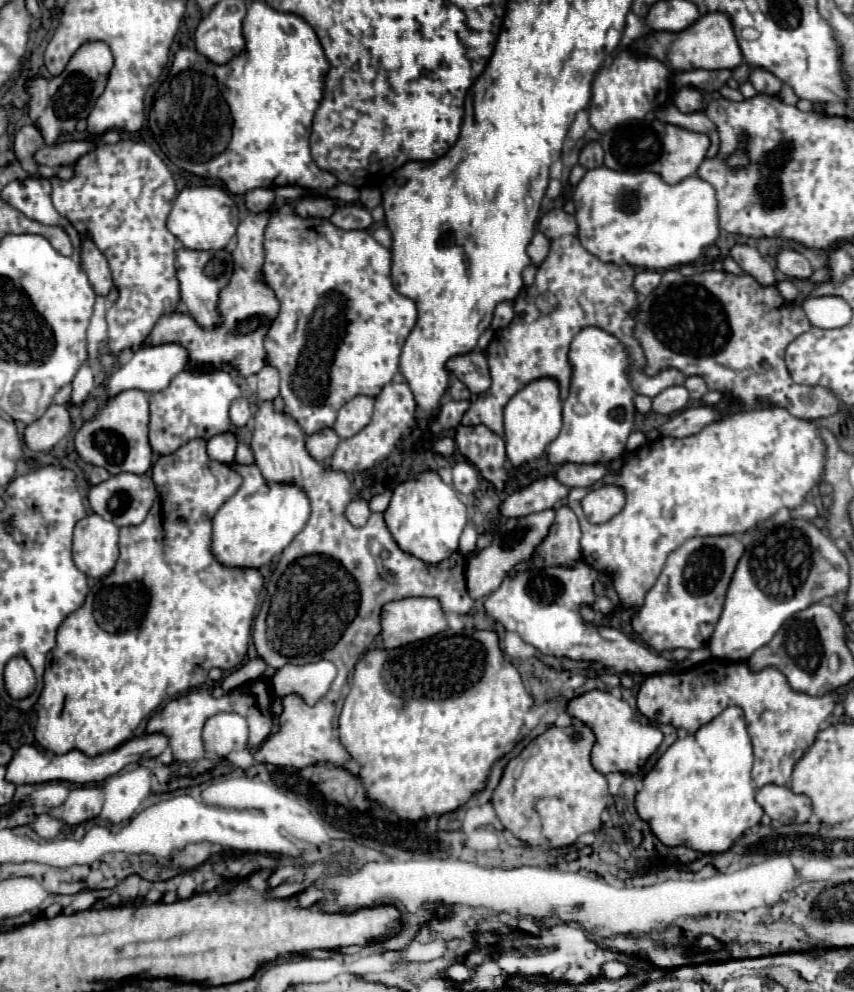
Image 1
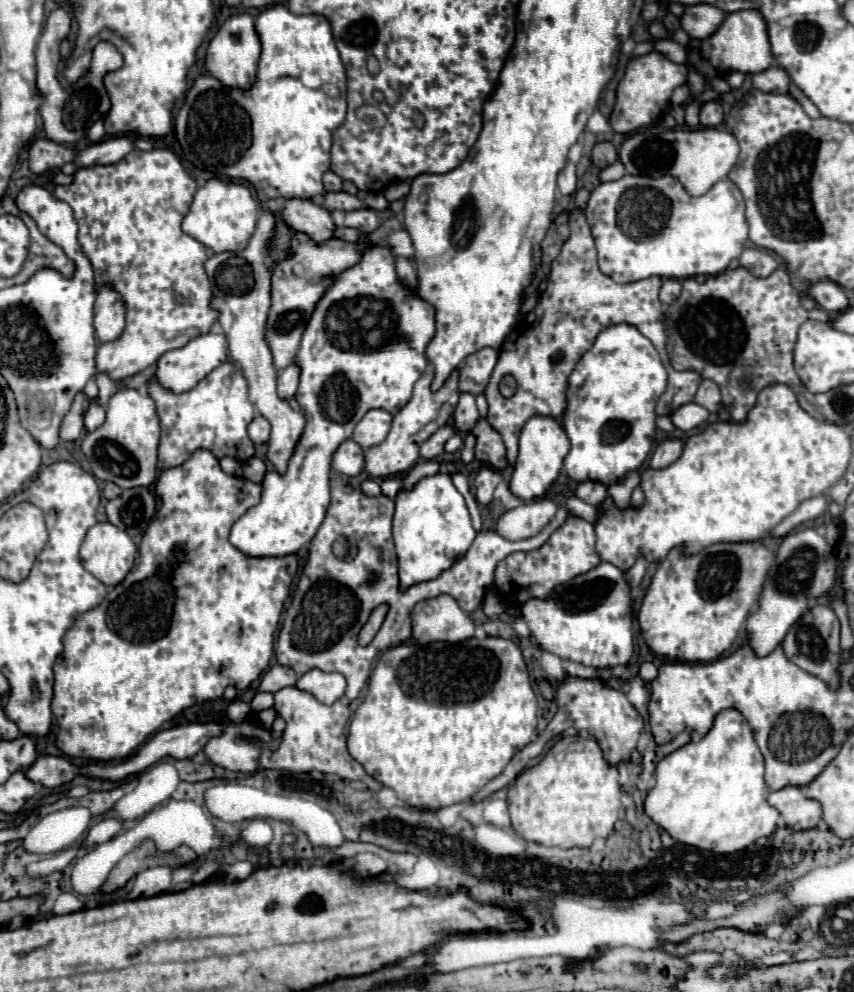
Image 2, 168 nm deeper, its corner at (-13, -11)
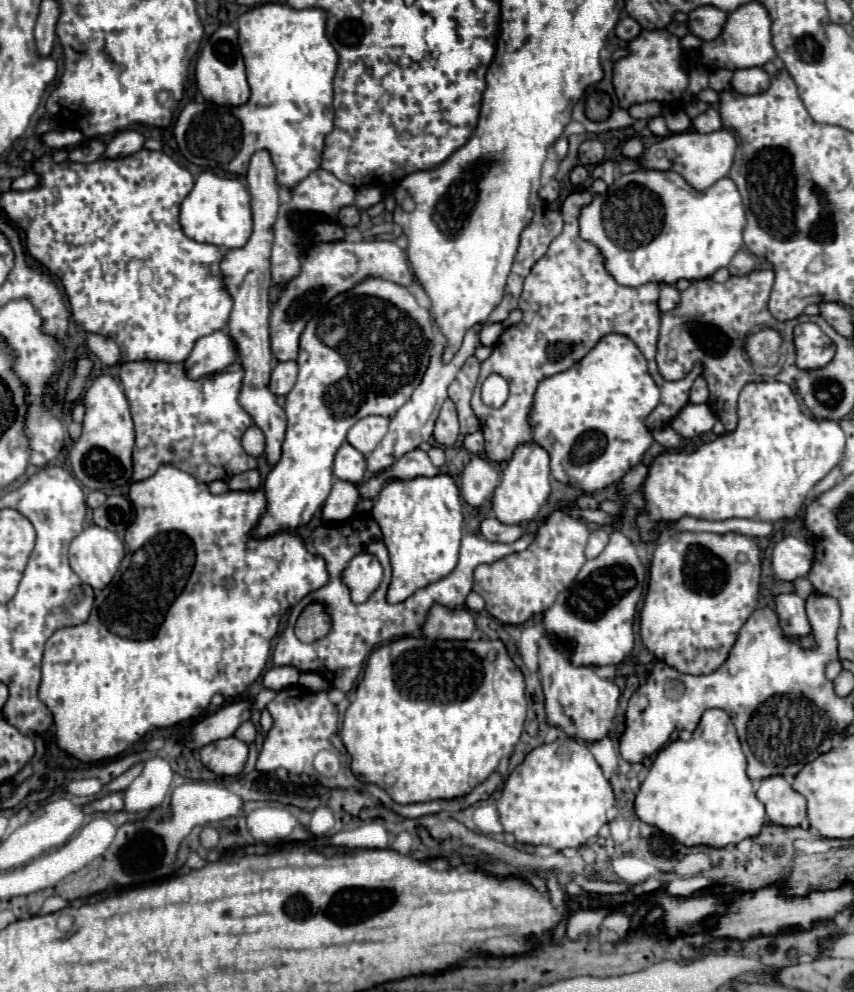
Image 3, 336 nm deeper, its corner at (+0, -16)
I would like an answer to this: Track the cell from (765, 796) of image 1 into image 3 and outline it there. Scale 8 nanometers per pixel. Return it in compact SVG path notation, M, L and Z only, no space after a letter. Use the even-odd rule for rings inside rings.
M769 776L767 780L761 780L757 798L765 804L767 816L773 824L799 826L807 816L805 798L791 788L791 782L785 776Z

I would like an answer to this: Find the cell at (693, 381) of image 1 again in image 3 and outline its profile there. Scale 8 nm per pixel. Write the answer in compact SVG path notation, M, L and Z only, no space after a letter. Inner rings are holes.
M699 376L693 386L691 386L691 402L693 404L705 404L709 398L709 390L707 390L707 382L703 376Z

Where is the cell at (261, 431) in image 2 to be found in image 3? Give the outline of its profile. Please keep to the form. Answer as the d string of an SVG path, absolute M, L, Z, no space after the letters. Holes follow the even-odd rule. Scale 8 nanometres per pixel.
M249 426L243 434L243 448L251 456L261 456L265 452L265 436L257 426Z

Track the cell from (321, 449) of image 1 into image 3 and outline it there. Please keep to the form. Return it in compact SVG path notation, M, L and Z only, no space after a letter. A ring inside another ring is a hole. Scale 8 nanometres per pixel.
M343 444L335 456L335 464L333 464L333 474L339 480L347 480L347 482L361 482L367 470L367 462L365 456L355 450L351 444Z

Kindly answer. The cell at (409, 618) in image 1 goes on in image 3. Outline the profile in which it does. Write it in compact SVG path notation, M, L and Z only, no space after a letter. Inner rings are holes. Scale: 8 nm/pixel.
M435 604L423 624L423 634L431 640L469 640L475 630L475 614L467 608L449 610Z

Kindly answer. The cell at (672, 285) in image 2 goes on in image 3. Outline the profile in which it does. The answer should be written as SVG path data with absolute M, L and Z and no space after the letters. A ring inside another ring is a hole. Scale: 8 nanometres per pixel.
M663 284L661 286L661 296L659 296L659 308L661 312L669 312L673 310L681 300L681 294L675 286L669 286L669 284Z

